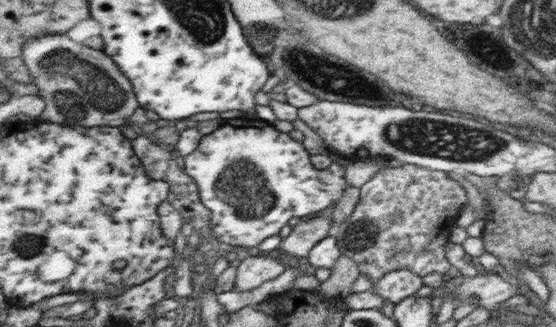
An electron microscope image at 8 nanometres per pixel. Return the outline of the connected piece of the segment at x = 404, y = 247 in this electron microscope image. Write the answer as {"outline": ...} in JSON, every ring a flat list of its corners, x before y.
{"outline":[[405,164,401,168,381,166,381,170,375,172,373,178,365,182,359,190,361,194,355,204,355,210,343,224,333,228,333,238,337,240,337,248,341,256,351,258,359,266,361,276,367,276,367,280,371,282,369,292,377,292,377,282,385,274,391,274,395,270,411,270,417,276,449,274,451,264,445,256,447,254,445,246,447,242,453,244,451,234,455,222,461,222,461,210,471,206,467,204,467,192,461,186,461,182,457,182,457,178,447,178,445,172,437,172,413,164]]}

